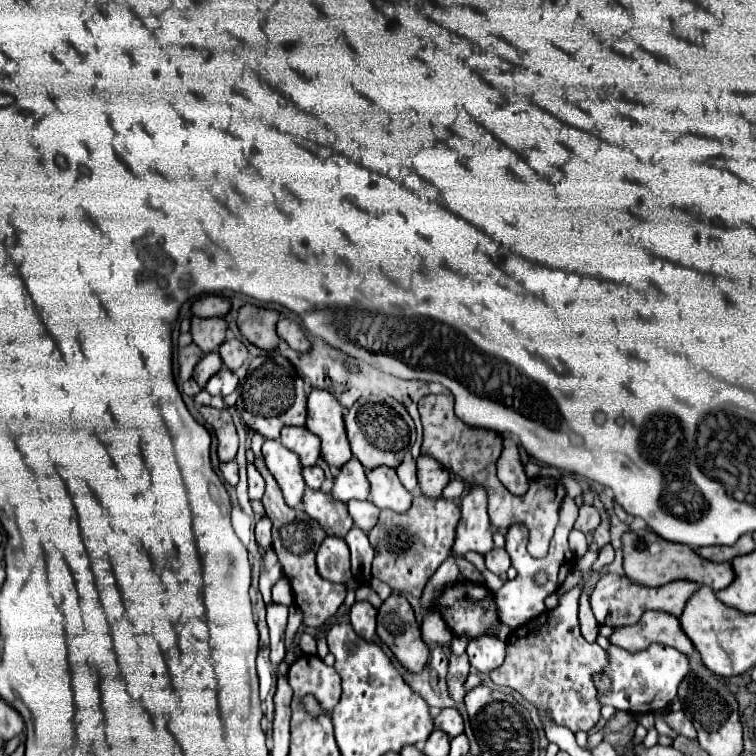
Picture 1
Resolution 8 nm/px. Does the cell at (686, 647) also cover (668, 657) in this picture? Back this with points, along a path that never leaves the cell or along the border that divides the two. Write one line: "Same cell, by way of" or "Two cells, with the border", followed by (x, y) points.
Two cells, with the border (610, 643), (632, 653), (640, 652), (651, 644), (659, 643), (676, 648), (679, 652), (691, 658)

